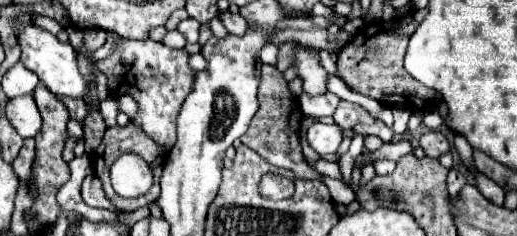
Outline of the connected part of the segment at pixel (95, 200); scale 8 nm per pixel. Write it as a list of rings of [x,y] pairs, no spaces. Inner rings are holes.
[[[93,174],[83,180],[81,196],[83,196],[85,204],[89,204],[89,206],[109,208],[109,210],[115,210],[115,212],[117,212],[117,208],[113,208],[113,204],[109,204],[109,200],[105,198],[105,192],[103,192],[103,188],[101,188],[101,182],[99,182],[97,176],[93,176]]]

